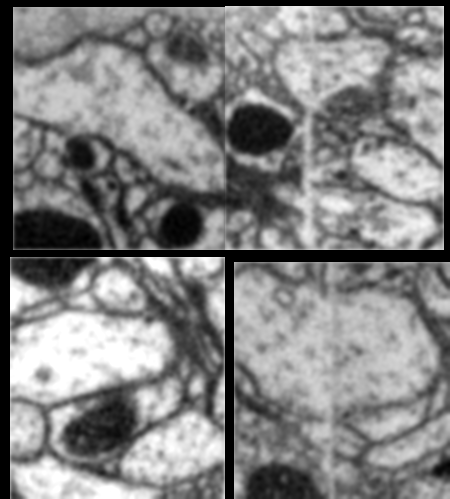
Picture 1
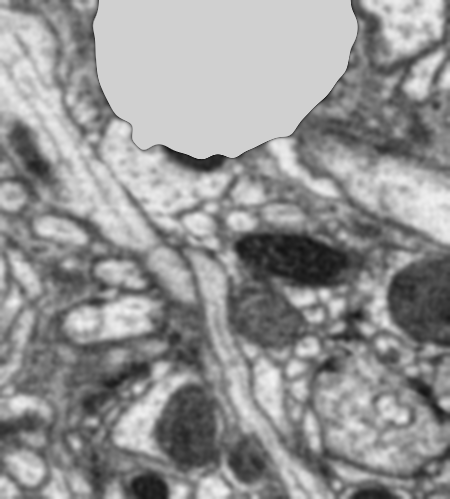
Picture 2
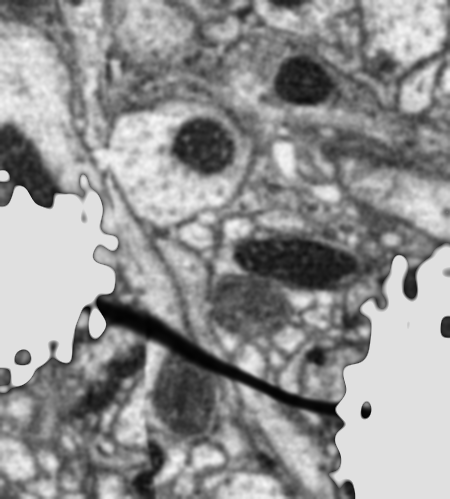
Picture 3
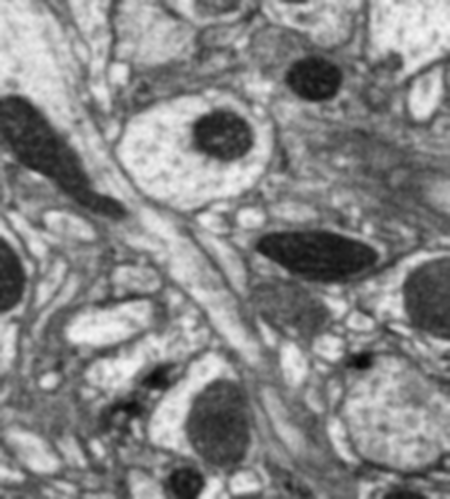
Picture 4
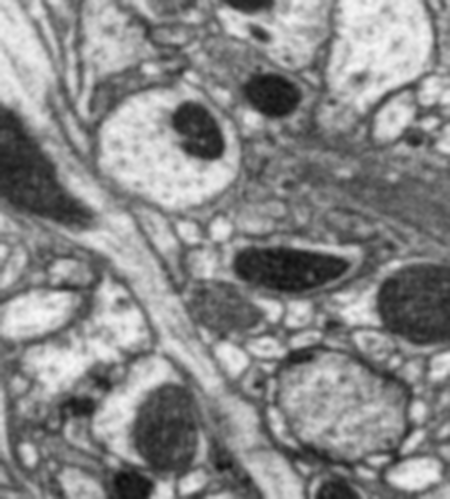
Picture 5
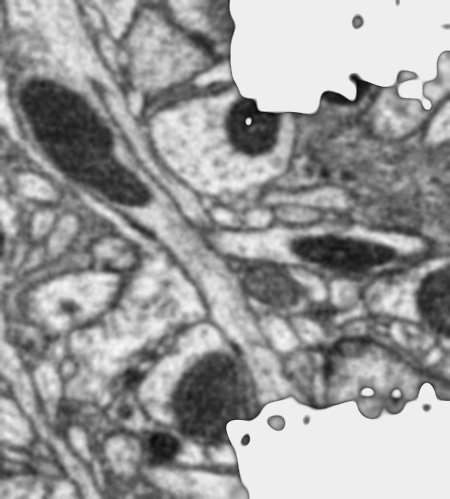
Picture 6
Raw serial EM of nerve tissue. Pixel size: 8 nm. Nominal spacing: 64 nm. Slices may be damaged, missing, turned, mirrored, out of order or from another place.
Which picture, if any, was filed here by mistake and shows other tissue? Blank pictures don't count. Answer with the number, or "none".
1

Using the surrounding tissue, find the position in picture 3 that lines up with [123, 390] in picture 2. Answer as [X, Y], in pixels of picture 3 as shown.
[125, 380]

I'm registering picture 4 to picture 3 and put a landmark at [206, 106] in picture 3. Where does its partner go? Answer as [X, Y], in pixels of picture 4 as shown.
[217, 103]

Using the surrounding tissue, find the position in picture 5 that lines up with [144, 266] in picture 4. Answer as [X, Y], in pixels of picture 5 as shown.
[88, 260]

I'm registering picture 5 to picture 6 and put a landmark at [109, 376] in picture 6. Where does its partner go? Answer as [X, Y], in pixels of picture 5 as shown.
[59, 398]

